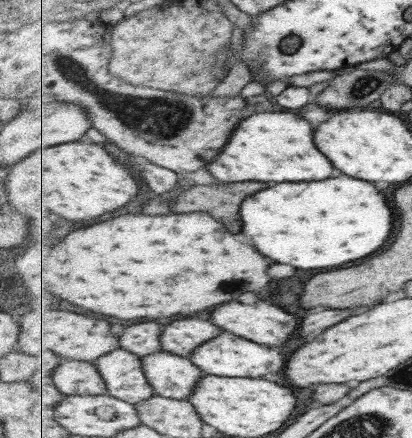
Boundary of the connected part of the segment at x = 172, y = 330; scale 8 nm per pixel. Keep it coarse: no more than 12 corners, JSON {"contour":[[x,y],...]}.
{"contour":[[199,318],[161,332],[163,351],[191,358],[195,348],[221,334]]}

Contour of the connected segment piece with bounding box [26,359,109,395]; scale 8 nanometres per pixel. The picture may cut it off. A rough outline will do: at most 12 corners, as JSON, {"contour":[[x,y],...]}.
{"contour":[[65,359],[53,376],[26,382],[52,382],[66,395],[109,394],[92,362]]}

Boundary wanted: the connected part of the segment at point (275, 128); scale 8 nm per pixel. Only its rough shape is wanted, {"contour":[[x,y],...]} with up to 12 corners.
{"contour":[[261,112],[207,170],[221,183],[333,174],[313,126]]}

